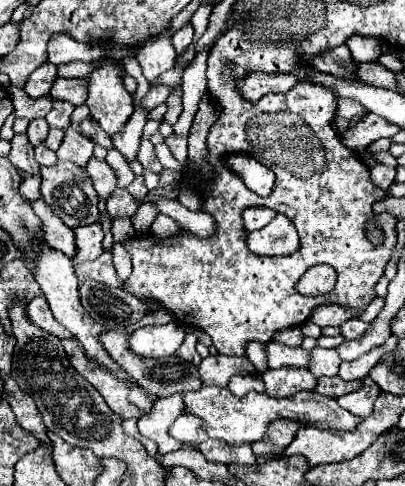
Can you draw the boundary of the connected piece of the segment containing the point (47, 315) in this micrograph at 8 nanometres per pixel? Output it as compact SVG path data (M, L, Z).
M40 295L40 297L32 299L32 303L28 303L26 315L28 315L30 323L34 323L34 325L40 327L40 329L44 329L44 331L48 331L48 333L52 333L52 335L56 335L56 337L60 337L60 339L70 337L70 331L64 329L64 327L54 319L54 315L50 313L50 307L48 307L48 301L44 299L44 295Z

